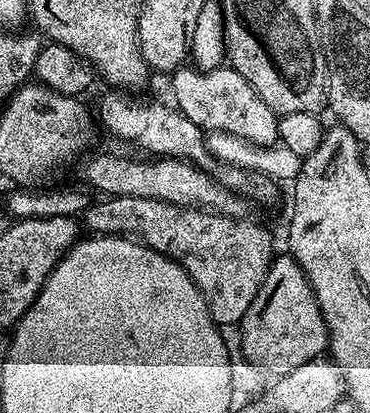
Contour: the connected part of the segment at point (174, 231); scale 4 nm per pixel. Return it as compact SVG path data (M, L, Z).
M133 196L100 198L97 204L96 201L89 203L82 214L82 224L89 233L97 236L126 236L154 249L166 258L177 260L182 270L186 270L186 274L190 274L190 278L198 286L217 325L239 325L246 310L250 310L250 302L254 302L274 259L271 234L262 225L255 224L252 218L219 216L203 208L183 208L161 200Z

